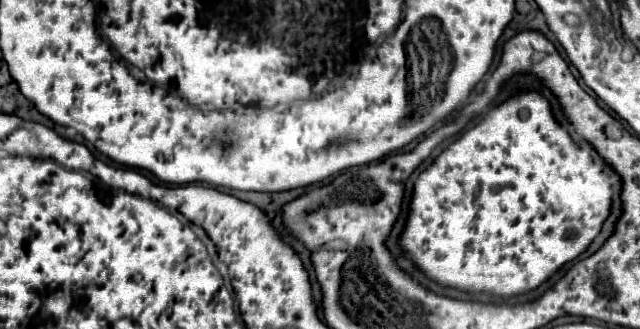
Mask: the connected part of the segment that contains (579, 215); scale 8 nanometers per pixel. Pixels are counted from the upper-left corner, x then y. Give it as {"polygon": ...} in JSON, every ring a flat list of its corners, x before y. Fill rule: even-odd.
{"polygon":[[526,92,526,94,520,94,520,96,500,104,480,124,476,124,466,134,462,134,462,138,452,142,436,158,436,162,428,170,424,170,420,174,420,178,416,180,416,184,414,184,414,198,410,202,408,224,406,224,406,228,402,232,402,238,400,238,400,246,402,246,404,254,408,258,412,258,414,264,428,278,436,280,442,286,460,288,460,290,466,290,466,292,488,292,488,294,494,294,494,296,516,296,516,294,524,294,528,290,538,288,560,266,564,266,566,262,574,260,578,254,582,254,588,248,588,244,600,234,602,222,610,214,610,200,612,201,614,189,608,184,608,180,604,176,603,168,605,163,603,158,594,148,590,148,588,144,588,142,584,141,582,146,578,146,570,138,570,134,552,118,550,104,538,92]]}

